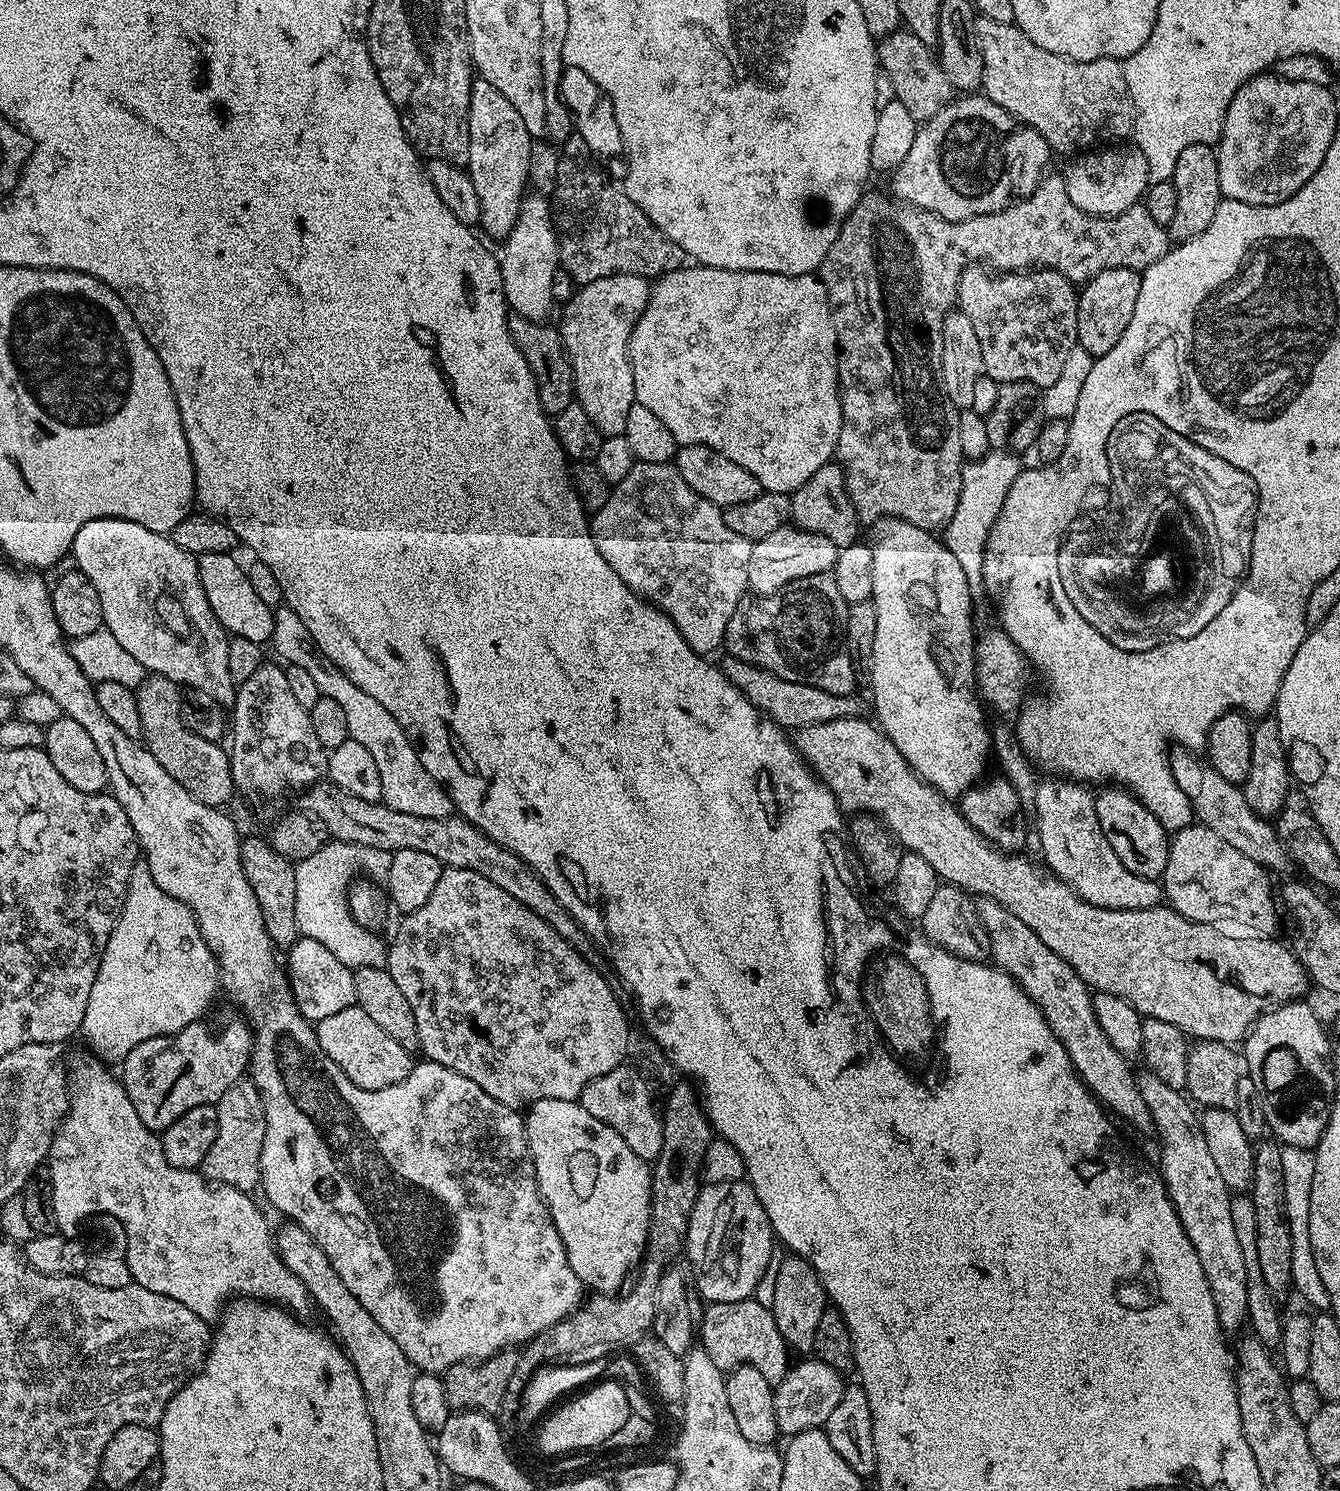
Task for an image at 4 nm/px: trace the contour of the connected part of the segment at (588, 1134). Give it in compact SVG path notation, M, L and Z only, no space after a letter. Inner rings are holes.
M540 1100L531 1105L526 1112L524 1129L536 1181L550 1218L562 1238L562 1246L566 1246L570 1270L574 1270L585 1289L593 1293L619 1293L625 1287L624 1279L628 1275L629 1279L637 1271L648 1247L652 1193L649 1161L638 1158L618 1130L610 1130L606 1122L598 1122L594 1114L588 1113L574 1100Z

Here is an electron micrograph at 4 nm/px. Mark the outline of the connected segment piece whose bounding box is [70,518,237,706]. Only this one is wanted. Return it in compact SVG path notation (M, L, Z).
M102 518L101 520L86 522L86 526L82 526L82 530L78 530L78 534L74 534L70 556L71 559L76 559L75 567L78 571L86 574L86 578L90 578L90 582L94 582L94 590L98 590L98 599L102 602L104 627L108 629L110 634L114 634L114 638L118 638L118 642L131 656L138 658L138 662L142 662L145 670L149 673L157 672L158 675L165 676L168 680L185 680L192 687L192 690L199 694L210 694L210 698L214 698L219 704L230 706L236 701L237 685L230 674L230 662L228 661L230 637L218 622L218 618L214 618L214 612L206 598L206 590L202 586L202 578L199 576L197 557L191 556L189 552L178 547L173 542L171 535L146 530L146 526L138 526L138 522L119 520L118 518Z

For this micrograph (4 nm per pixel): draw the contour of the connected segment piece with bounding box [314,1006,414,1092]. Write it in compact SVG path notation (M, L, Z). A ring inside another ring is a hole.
M358 1007L338 1010L338 1014L330 1014L330 1018L315 1021L318 1046L326 1050L326 1054L354 1082L354 1086L362 1086L362 1090L382 1090L386 1086L394 1086L394 1082L402 1082L406 1074L410 1074L414 1063L413 1053L398 1046L390 1034L385 1034L366 1014L366 1010Z

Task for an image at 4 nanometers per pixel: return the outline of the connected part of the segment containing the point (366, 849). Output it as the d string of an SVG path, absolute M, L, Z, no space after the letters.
M332 840L324 844L318 854L310 854L310 858L299 861L295 865L294 898L297 933L314 938L314 942L322 942L322 946L326 946L326 950L330 950L330 954L334 954L338 962L350 969L385 967L388 963L388 944L380 941L373 929L364 928L353 918L352 911L348 909L348 889L357 879L356 871L367 874L373 881L383 881L390 870L391 861L391 852L361 844L347 844L341 840Z

